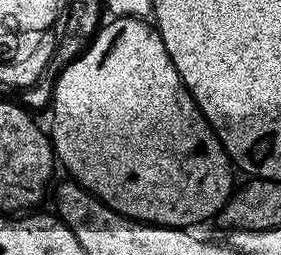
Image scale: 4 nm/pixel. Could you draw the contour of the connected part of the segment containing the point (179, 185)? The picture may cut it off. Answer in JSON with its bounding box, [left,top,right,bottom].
[50,17,234,227]

